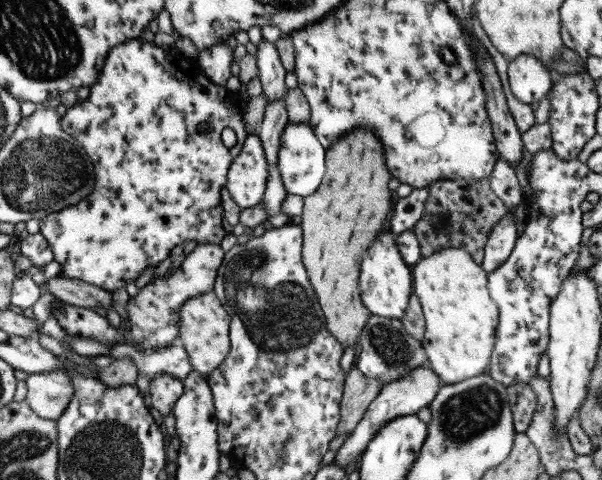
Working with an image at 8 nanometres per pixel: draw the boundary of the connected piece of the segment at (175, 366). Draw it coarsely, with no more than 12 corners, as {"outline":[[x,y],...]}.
{"outline":[[178,343],[158,353],[116,345],[111,357],[131,357],[149,381],[167,373],[184,380],[192,365]]}

